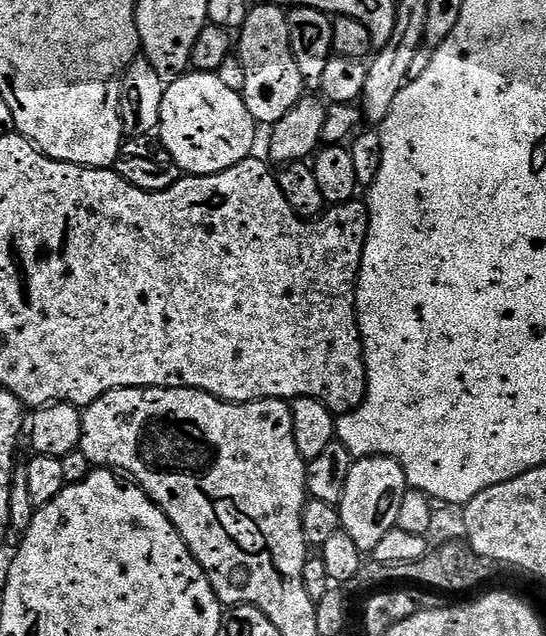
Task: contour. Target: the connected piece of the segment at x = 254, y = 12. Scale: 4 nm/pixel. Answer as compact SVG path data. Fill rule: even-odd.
M260 4L257 8L255 5L249 11L246 22L238 30L238 59L244 72L242 95L246 110L250 110L257 125L276 124L305 95L306 85L290 50L288 12L278 5Z

